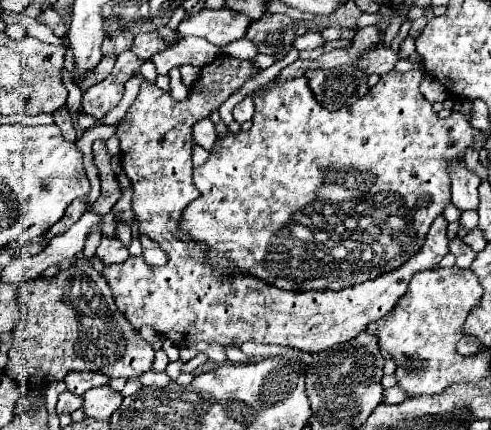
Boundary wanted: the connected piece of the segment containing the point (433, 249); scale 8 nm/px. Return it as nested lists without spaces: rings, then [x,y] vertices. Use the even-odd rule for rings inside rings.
[[[220,55],[214,63],[202,67],[198,81],[184,101],[174,101],[166,91],[148,85],[148,81],[142,83],[126,117],[116,123],[114,135],[120,141],[122,169],[132,183],[132,209],[138,229],[156,239],[170,261],[164,267],[146,265],[143,270],[141,257],[130,256],[124,263],[104,266],[102,275],[108,277],[116,307],[132,327],[140,329],[142,325],[152,325],[178,347],[180,343],[196,341],[220,345],[228,345],[230,341],[254,341],[318,353],[336,343],[354,339],[368,323],[380,319],[398,303],[416,271],[438,265],[448,253],[448,223],[440,215],[440,219],[432,223],[424,247],[396,271],[342,291],[282,291],[240,273],[218,277],[202,261],[204,245],[178,231],[182,209],[198,195],[192,183],[192,127],[200,119],[208,119],[214,109],[258,71],[252,61]]]

